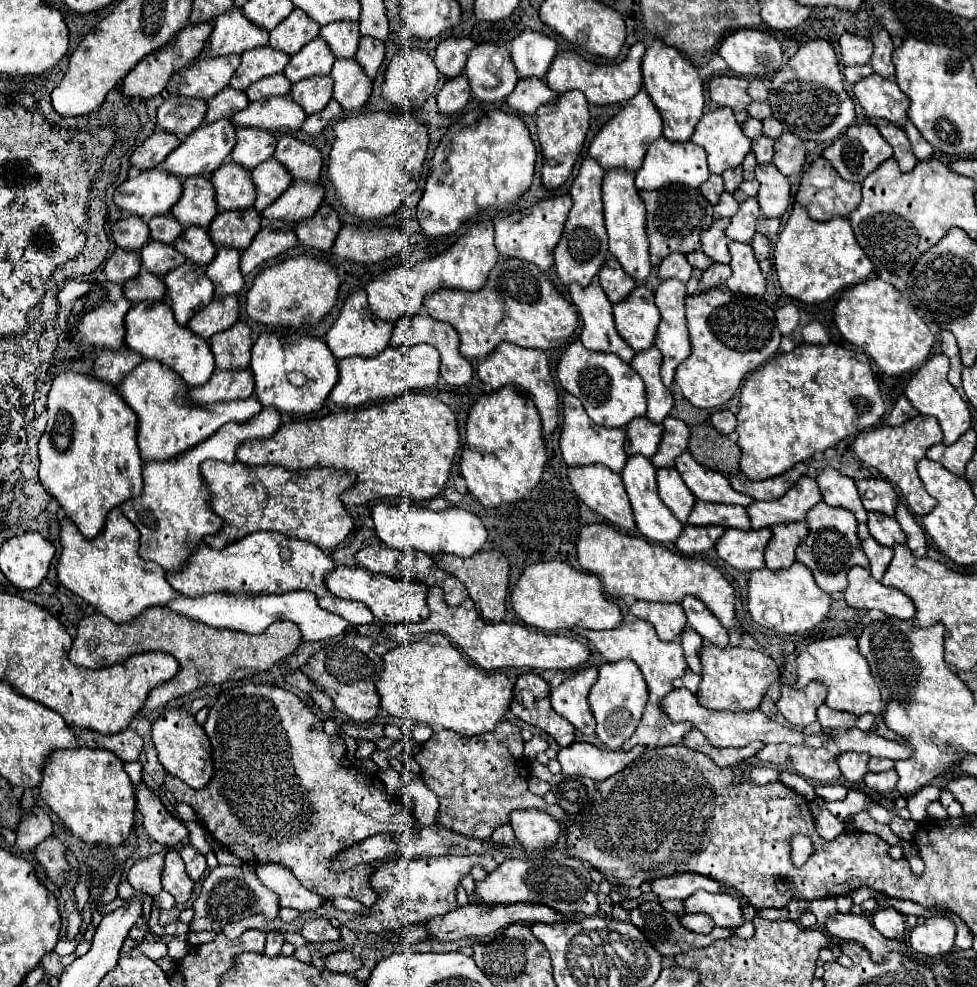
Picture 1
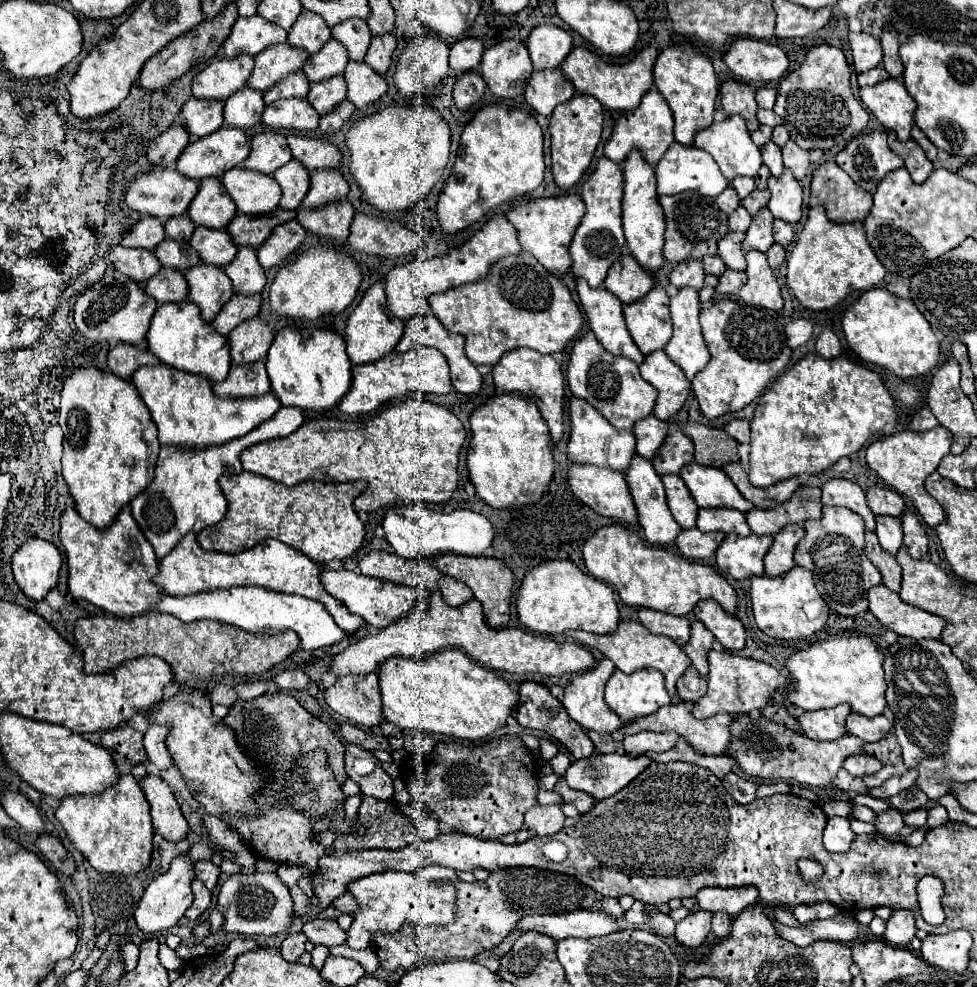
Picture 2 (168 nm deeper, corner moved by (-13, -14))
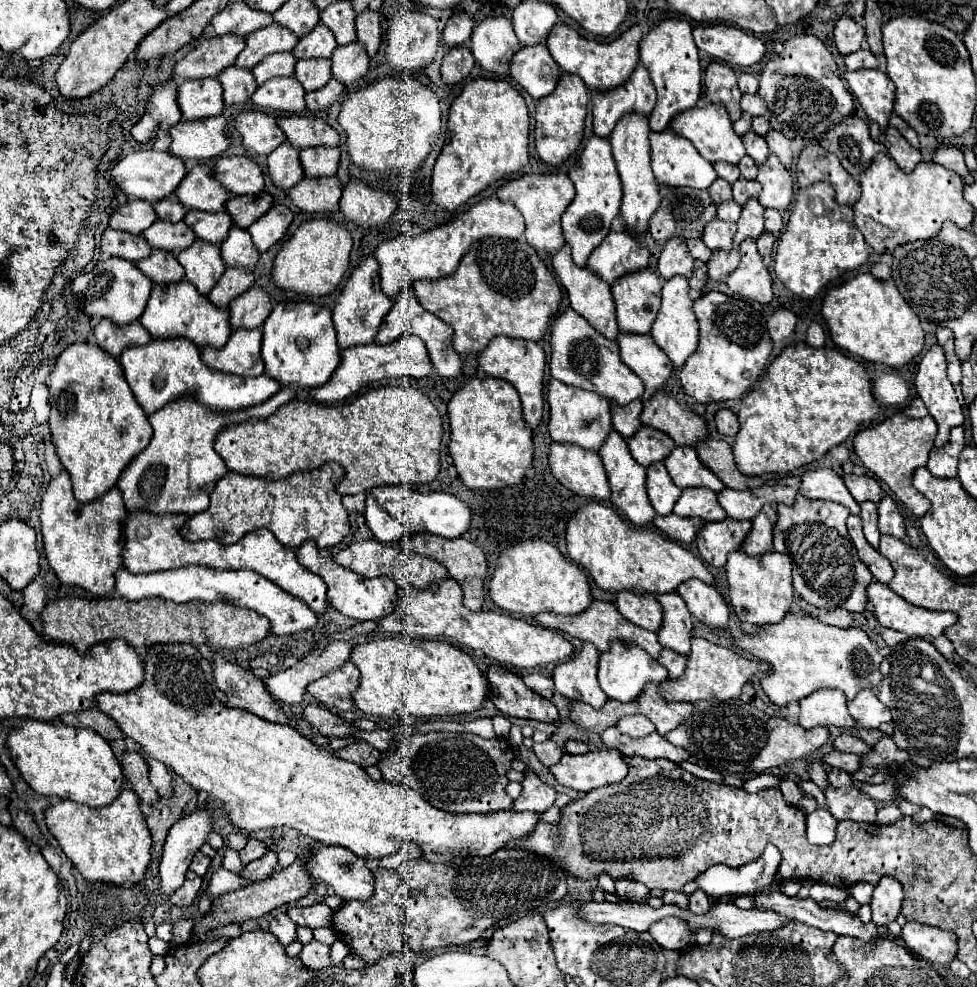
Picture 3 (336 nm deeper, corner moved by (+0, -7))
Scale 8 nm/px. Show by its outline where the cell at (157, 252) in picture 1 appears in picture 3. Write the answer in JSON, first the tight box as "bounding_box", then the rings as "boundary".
{"bounding_box":[142,219,196,253],"boundary":[[[158,219],[142,235],[146,237],[146,241],[150,243],[152,249],[162,249],[162,251],[170,251],[170,253],[184,251],[196,241],[194,233],[186,227],[184,221],[170,223],[170,221]]]}

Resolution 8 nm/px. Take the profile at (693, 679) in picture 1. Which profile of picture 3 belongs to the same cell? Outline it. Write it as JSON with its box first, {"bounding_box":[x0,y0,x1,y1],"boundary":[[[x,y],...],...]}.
{"bounding_box":[658,649,686,679],"boundary":[[[664,649],[662,657],[658,657],[658,661],[668,669],[670,679],[678,679],[686,669],[686,657],[676,653],[676,651],[672,651],[672,649]]]}

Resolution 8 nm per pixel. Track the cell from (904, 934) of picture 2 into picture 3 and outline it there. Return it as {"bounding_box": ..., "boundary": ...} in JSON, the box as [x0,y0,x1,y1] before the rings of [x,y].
{"bounding_box":[872,877,902,927],"boundary":[[[882,877],[872,893],[872,923],[886,927],[900,915],[902,907],[902,885],[894,877]]]}

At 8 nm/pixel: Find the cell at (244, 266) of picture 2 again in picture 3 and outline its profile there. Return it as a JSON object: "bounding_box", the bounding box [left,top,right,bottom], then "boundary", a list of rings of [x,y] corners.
{"bounding_box":[220,229,258,269],"boundary":[[[230,229],[228,239],[220,245],[222,261],[226,267],[240,267],[240,269],[254,269],[258,263],[258,251],[250,241],[250,233],[246,229]]]}

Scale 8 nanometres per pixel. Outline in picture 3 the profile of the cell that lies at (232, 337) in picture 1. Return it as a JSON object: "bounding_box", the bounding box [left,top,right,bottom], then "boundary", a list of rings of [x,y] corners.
{"bounding_box":[230,287,272,329],"boundary":[[[252,287],[242,297],[230,301],[230,329],[258,329],[270,315],[272,305],[268,295],[260,287]]]}

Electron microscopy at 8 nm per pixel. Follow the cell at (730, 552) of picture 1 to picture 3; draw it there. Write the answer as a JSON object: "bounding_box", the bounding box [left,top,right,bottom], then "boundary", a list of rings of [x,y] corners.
{"bounding_box":[696,517,750,567],"boundary":[[[730,517],[720,523],[706,523],[696,539],[700,557],[712,567],[724,567],[728,553],[742,549],[750,529],[750,521],[734,521]]]}

